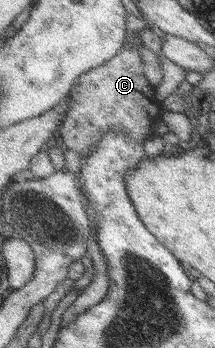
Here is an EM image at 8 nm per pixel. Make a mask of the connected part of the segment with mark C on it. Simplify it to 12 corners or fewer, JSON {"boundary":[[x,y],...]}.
{"boundary":[[133,33],[70,94],[60,144],[89,156],[126,130],[154,136],[163,105]]}

